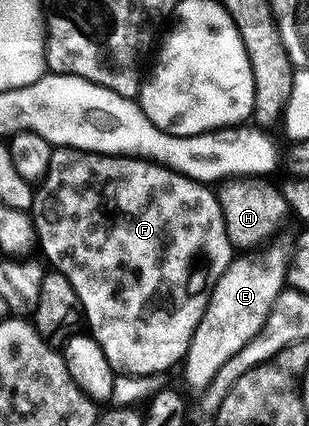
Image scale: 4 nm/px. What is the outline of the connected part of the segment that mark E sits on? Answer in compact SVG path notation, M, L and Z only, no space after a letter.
M240 254L233 259L232 264L224 272L222 278L218 280L212 291L210 302L206 306L206 314L202 314L202 322L198 322L198 330L194 330L194 338L190 342L188 352L182 361L184 368L184 380L192 388L207 389L214 377L220 375L222 366L246 346L262 330L274 302L279 298L280 293L286 287L286 276L282 271L282 264L276 260L267 260L260 254Z

